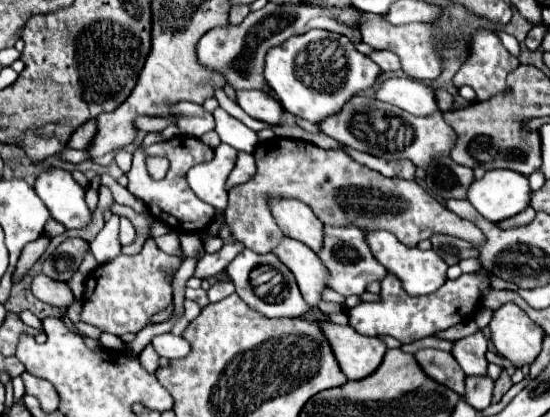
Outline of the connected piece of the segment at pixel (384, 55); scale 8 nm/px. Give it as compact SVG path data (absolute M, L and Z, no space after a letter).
M375 51L369 55L383 71L399 71L401 69L401 61L397 59L397 55L393 55L391 51Z

